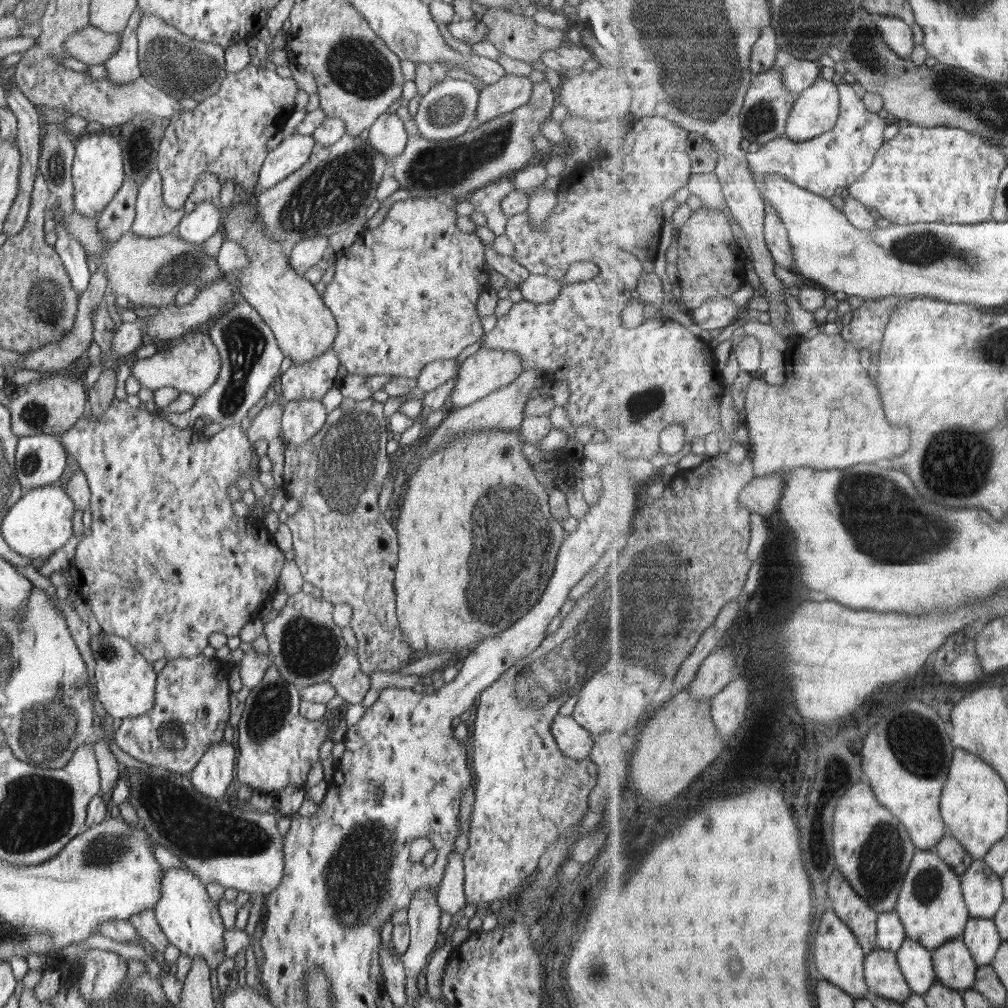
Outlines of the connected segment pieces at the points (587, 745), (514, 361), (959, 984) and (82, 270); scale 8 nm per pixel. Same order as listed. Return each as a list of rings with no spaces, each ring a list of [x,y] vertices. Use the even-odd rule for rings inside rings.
[[[558,714],[551,726],[551,733],[557,747],[564,755],[576,762],[582,762],[594,744],[592,733],[583,726],[578,725],[572,716]]]
[[[482,347],[470,357],[466,358],[459,365],[458,378],[452,388],[450,402],[455,408],[462,408],[474,404],[477,400],[512,385],[520,374],[524,371],[521,365],[521,358],[515,352],[509,350],[492,350],[491,348]]]
[[[963,938],[947,942],[933,951],[941,982],[963,991],[975,988],[981,964]]]
[[[53,214],[56,221],[55,232],[57,241],[54,245],[55,252],[60,256],[62,265],[70,278],[72,289],[82,295],[90,283],[91,273],[86,261],[85,249],[66,231],[61,216]]]

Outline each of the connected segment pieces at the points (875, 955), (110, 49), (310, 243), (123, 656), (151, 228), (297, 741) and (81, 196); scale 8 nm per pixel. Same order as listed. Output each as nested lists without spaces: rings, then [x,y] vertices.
[[[880,947],[867,956],[867,979],[877,996],[908,1001],[915,993],[896,950]]]
[[[88,25],[64,41],[67,53],[87,65],[102,65],[120,46],[119,34],[106,34],[95,26]]]
[[[311,237],[296,243],[289,255],[290,267],[300,275],[305,275],[310,267],[316,265],[329,246],[326,237]]]
[[[115,634],[92,635],[89,645],[96,662],[96,694],[107,714],[120,720],[148,714],[154,706],[156,692],[157,673],[152,664],[130,642]]]
[[[156,168],[148,174],[148,177],[142,178],[139,185],[139,191],[136,201],[136,214],[130,230],[132,234],[142,237],[158,237],[176,233],[181,218],[186,216],[186,211],[183,208],[170,208],[163,201],[162,179],[160,171]]]
[[[272,663],[260,684],[249,692],[238,725],[235,745],[240,756],[236,762],[236,778],[240,785],[269,795],[286,786],[304,787],[312,764],[320,761],[319,749],[327,740],[329,728],[324,717],[316,721],[302,717],[299,703],[300,689],[284,680]]]
[[[98,132],[96,136],[88,134],[88,138],[84,135],[80,136],[80,142],[75,146],[75,157],[72,163],[71,171],[75,190],[69,206],[85,217],[97,217],[126,179],[122,160],[124,160],[122,148],[112,136],[100,136]]]

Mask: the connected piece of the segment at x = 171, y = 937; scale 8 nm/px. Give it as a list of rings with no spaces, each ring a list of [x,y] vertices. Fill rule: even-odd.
[[[169,868],[163,872],[161,895],[153,911],[170,944],[192,960],[203,958],[211,971],[220,966],[225,958],[222,918],[205,884],[190,869]]]

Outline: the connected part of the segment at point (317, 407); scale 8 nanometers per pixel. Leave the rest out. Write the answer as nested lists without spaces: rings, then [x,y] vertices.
[[[302,399],[284,402],[281,429],[287,446],[304,446],[326,422],[321,401]]]

